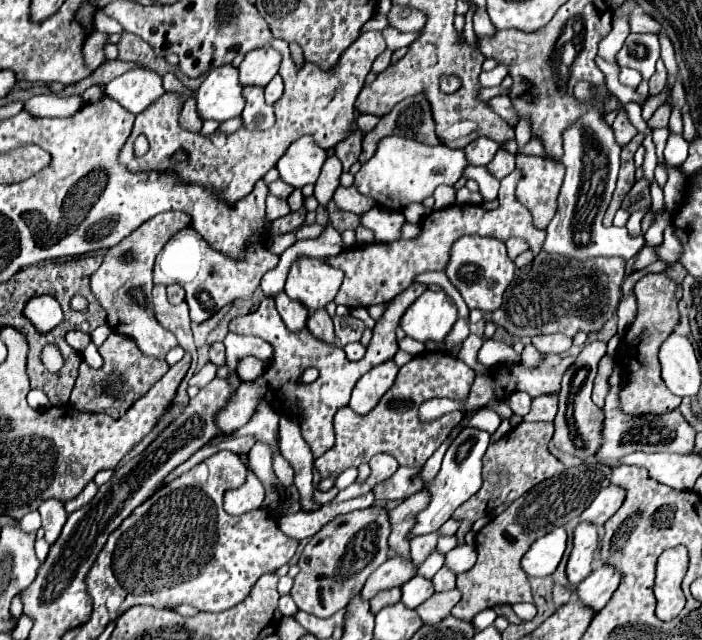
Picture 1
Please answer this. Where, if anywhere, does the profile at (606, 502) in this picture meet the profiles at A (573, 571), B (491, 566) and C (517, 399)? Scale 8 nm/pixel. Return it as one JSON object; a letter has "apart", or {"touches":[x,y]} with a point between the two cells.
{"A":{"touches":[591,524]},"B":{"touches":[595,497]},"C":"apart"}

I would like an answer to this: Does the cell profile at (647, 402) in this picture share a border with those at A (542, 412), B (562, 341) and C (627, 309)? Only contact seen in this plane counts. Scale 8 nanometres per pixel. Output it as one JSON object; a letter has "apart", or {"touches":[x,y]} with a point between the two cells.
{"A":"apart","B":"apart","C":{"touches":[634,314]}}

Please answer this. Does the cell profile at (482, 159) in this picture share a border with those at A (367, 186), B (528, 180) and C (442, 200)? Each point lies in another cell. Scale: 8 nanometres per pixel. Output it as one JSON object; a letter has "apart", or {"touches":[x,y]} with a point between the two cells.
{"A":{"touches":[465,157]},"B":"apart","C":"apart"}

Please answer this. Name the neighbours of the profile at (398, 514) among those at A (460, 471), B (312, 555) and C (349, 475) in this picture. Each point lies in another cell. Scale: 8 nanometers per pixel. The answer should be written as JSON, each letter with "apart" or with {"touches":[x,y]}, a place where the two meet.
{"A":{"touches":[421,511]},"B":{"touches":[390,532]},"C":"apart"}

